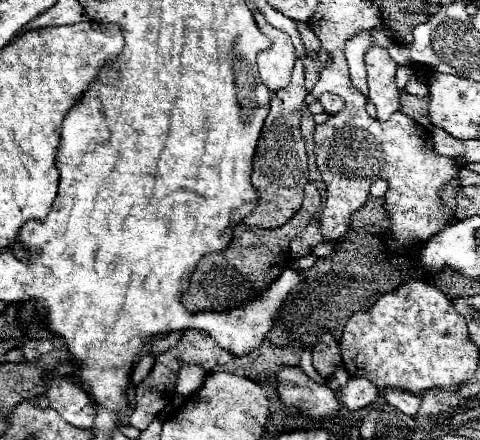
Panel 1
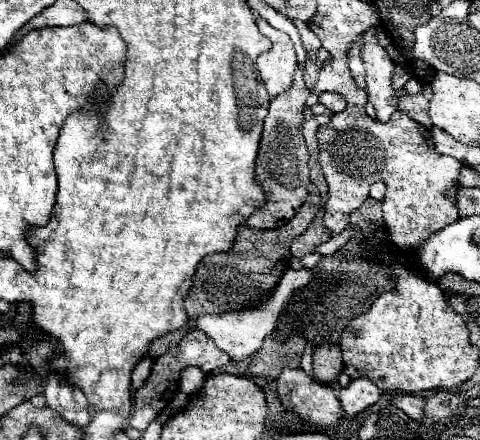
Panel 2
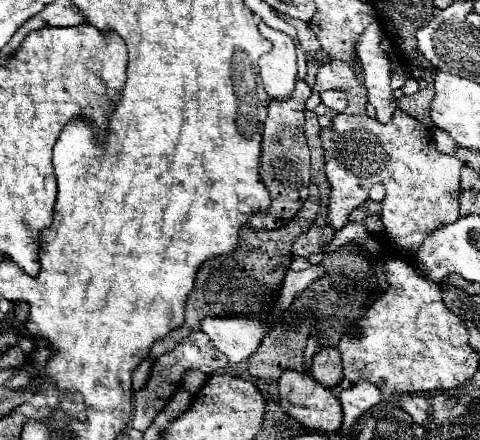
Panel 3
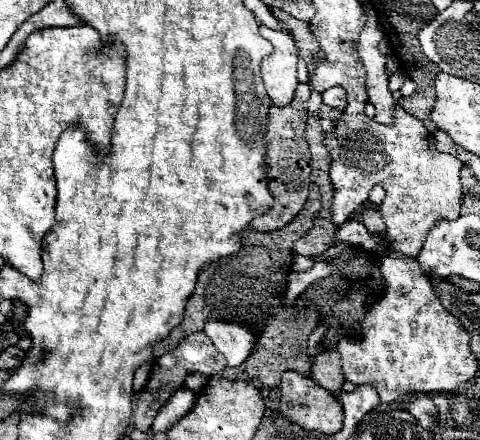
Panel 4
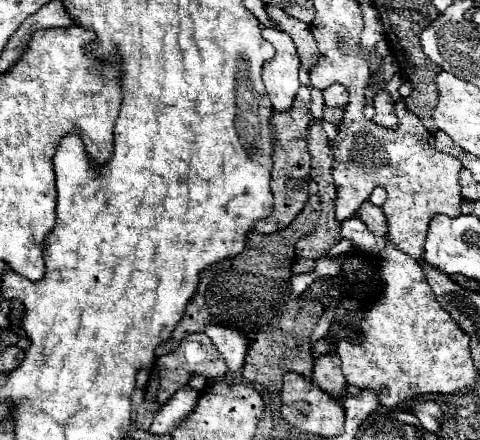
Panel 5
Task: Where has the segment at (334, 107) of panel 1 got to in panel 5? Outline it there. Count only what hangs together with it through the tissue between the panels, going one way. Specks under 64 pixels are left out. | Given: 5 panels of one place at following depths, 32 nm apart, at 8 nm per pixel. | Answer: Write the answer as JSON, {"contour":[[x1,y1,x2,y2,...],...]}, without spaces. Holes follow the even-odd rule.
{"contour":[[334,84,330,88,326,88,324,92,324,104,326,106,338,106,338,108,344,108,348,104,348,90,340,84]]}

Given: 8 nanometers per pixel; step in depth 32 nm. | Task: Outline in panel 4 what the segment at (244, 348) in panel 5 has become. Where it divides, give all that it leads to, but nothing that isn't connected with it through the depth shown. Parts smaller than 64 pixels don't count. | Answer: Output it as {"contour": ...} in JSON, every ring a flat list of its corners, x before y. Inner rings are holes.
{"contour":[[208,320,203,331,226,356,230,368,238,368,242,362,246,362,246,356,252,352,252,348,256,348,256,328,250,324]]}

